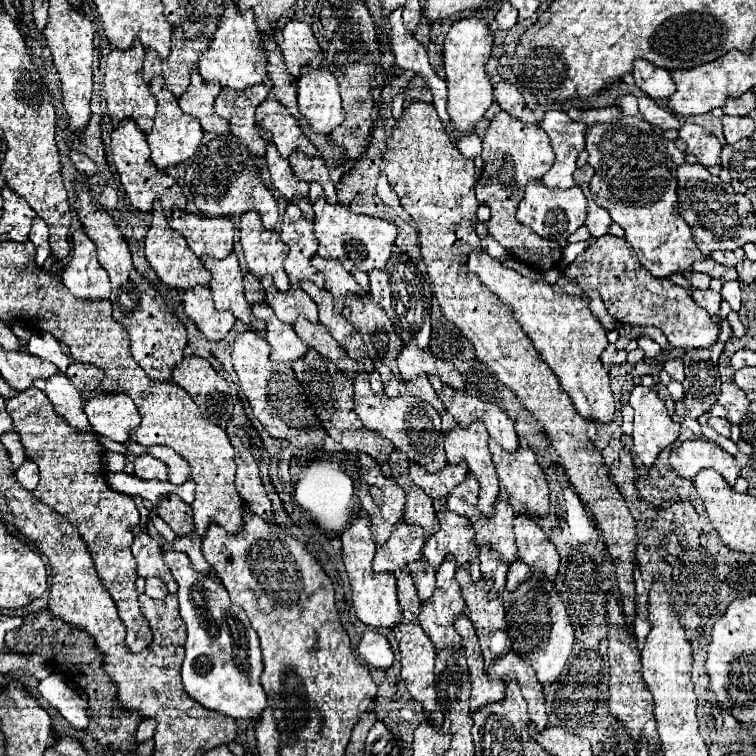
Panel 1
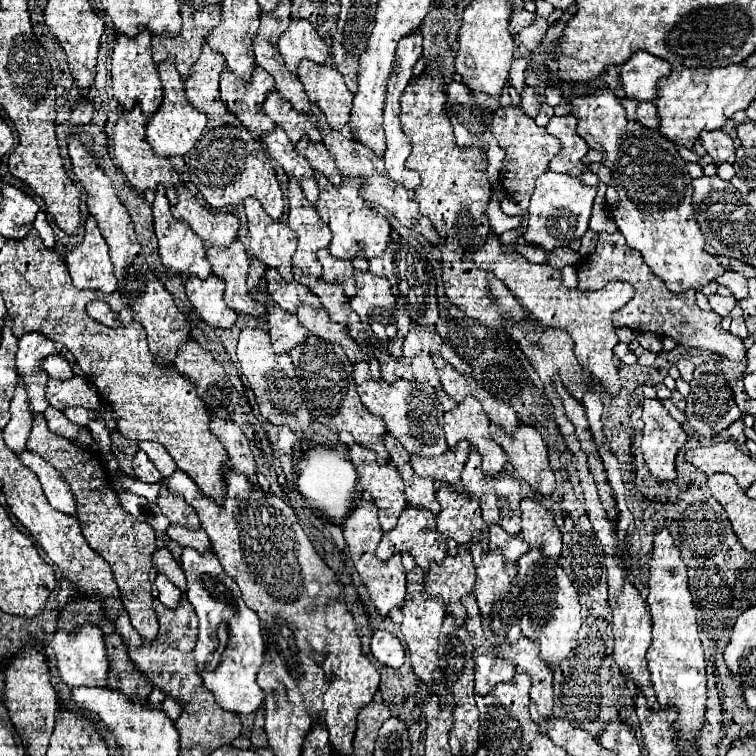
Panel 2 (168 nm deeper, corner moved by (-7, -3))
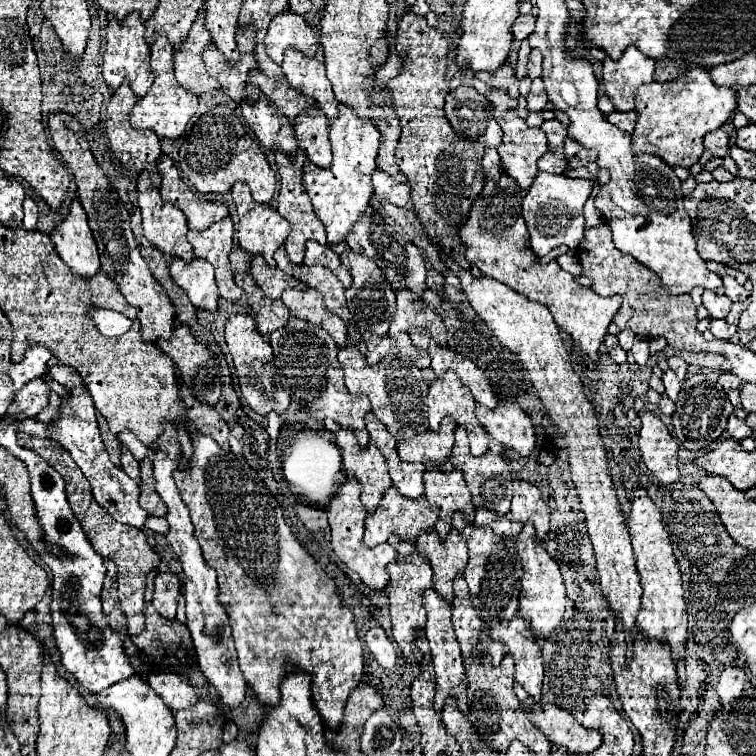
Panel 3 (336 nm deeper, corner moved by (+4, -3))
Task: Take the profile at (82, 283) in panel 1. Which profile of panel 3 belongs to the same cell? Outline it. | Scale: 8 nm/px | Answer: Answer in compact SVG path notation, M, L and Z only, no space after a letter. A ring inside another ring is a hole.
M78 199L72 201L70 215L52 231L52 243L56 245L60 259L72 269L74 275L90 279L100 271L96 241Z

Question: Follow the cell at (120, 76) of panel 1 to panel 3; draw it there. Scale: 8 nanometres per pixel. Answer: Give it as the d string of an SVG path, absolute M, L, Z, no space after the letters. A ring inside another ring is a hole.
M136 13L128 15L124 21L112 19L112 25L108 27L108 33L106 33L106 51L104 51L104 65L102 65L102 73L104 73L108 87L118 89L124 81L128 81L136 97L138 99L144 97L154 81L154 73L148 61L150 61L150 47L144 41L142 19Z

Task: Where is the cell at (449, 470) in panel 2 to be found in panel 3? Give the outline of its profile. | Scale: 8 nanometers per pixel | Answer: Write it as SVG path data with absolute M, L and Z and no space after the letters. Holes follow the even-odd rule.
M444 419L440 423L440 431L428 431L424 437L416 437L412 441L400 441L398 457L408 463L420 461L428 467L444 467L452 453L454 429L456 423L452 419Z

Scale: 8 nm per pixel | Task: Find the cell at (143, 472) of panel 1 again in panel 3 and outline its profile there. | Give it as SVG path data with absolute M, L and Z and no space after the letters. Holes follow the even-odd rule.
M122 447L122 471L134 481L140 485L140 469L138 469L138 461L132 457L132 453L128 453L126 447Z

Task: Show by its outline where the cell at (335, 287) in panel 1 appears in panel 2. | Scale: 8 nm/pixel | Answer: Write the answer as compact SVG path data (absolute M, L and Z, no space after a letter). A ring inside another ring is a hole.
M319 249L317 253L321 265L323 265L323 279L327 283L341 283L347 297L355 295L355 279L353 279L353 263L337 259L329 253L329 249Z

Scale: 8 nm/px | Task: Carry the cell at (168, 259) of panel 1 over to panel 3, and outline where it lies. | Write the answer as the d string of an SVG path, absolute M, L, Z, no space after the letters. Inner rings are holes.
M142 173L140 175L140 181L138 181L138 207L142 216L142 229L144 229L144 237L156 247L160 249L164 255L170 255L170 257L180 257L184 259L186 263L190 263L194 259L194 253L192 253L192 245L188 243L186 239L186 233L188 233L188 225L186 225L186 217L184 213L174 207L172 203L164 201L158 193L158 189L154 189L150 185L150 177L148 173Z

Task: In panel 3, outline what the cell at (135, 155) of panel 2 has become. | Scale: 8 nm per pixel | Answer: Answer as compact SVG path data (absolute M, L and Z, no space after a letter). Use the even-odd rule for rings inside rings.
M120 85L120 89L112 95L108 109L106 109L106 135L110 139L110 149L112 153L118 157L118 161L134 173L142 173L142 171L152 171L156 169L162 151L160 151L160 141L156 141L156 137L152 137L152 133L144 133L138 129L132 129L132 125L128 125L128 117L130 117L130 109L136 103L136 95L132 93L130 85Z

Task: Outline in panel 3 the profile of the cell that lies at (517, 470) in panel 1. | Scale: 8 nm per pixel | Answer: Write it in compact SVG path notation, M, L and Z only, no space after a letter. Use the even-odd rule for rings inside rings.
M498 403L496 409L484 409L476 405L476 419L488 431L488 435L500 441L506 449L516 451L522 457L530 457L536 447L536 435L530 417L514 403Z

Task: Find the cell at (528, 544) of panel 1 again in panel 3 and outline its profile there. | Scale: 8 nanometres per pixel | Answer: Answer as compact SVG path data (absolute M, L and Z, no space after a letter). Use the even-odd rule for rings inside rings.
M516 481L514 483L514 497L512 497L512 509L508 513L510 521L518 523L532 523L536 527L536 537L542 541L550 527L550 511L548 505L542 501L540 491L530 485L528 481Z

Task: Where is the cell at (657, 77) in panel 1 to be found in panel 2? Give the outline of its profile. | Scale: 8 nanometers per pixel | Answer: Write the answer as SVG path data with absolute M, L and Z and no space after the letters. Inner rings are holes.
M635 51L629 61L621 65L621 85L625 97L637 101L653 101L657 95L657 81L669 77L671 65L665 59L653 57L647 51Z

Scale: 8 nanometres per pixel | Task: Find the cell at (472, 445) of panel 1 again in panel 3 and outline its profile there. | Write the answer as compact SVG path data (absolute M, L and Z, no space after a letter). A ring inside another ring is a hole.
M446 373L444 377L438 377L428 391L428 419L430 429L438 431L440 421L444 417L452 417L456 425L464 427L468 431L470 439L470 451L478 457L488 451L488 433L484 427L478 425L474 417L474 399L468 389L464 389L462 381L456 377L456 373Z

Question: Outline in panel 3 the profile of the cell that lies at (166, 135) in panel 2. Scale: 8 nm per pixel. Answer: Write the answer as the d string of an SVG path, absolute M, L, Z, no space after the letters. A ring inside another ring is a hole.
M158 37L154 41L154 45L152 45L152 55L150 55L150 65L152 65L152 71L154 71L156 79L154 79L150 91L142 99L138 99L138 103L132 107L130 123L136 129L154 131L158 135L158 139L176 141L184 133L188 121L194 117L194 113L198 109L198 99L178 85L178 81L174 77L174 65L172 65L174 61L172 61L172 57L174 57L174 51L168 45L168 39Z

